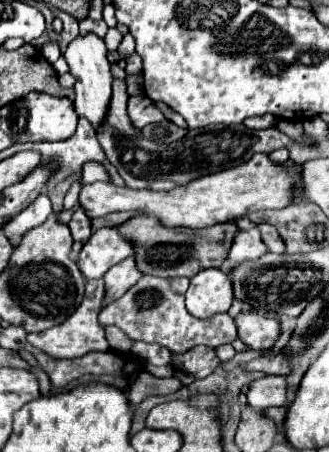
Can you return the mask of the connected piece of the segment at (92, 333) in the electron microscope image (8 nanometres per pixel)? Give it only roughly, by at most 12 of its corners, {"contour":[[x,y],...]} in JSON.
{"contour":[[103,279],[87,281],[67,321],[29,333],[27,341],[53,359],[109,351],[97,321]]}

